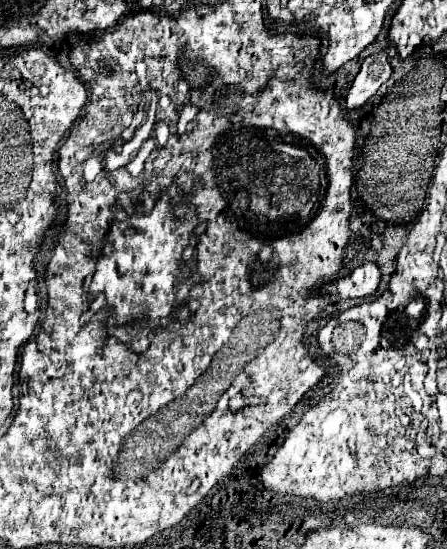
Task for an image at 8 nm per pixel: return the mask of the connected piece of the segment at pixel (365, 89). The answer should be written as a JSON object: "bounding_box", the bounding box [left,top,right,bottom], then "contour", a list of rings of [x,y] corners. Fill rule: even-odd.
{"bounding_box":[346,52,392,110],"contour":[[[378,52],[378,54],[368,56],[362,62],[360,72],[356,74],[352,86],[348,88],[346,108],[356,110],[356,108],[364,106],[366,100],[372,98],[378,92],[378,88],[390,78],[390,74],[392,74],[392,68],[390,68],[386,52]]]}

